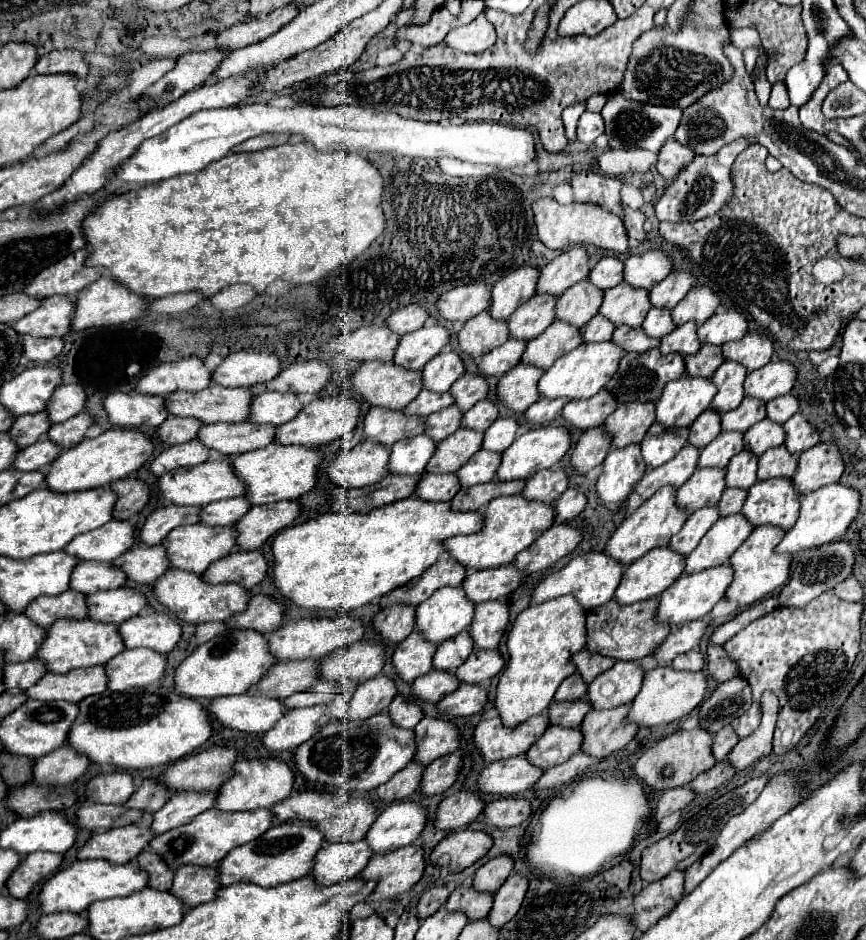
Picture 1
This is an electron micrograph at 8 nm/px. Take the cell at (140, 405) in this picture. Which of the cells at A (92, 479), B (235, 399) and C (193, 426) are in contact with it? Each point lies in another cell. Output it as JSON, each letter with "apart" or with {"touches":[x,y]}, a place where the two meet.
{"A":{"touches":[124,427]},"B":{"touches":[166,407]},"C":{"touches":[164,421]}}

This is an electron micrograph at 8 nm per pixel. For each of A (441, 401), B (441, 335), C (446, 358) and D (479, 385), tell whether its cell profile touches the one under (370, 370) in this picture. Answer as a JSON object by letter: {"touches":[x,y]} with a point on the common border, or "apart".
{"A":{"touches":[412,399]},"B":{"touches":[406,367]},"C":{"touches":[422,378]},"D":"apart"}

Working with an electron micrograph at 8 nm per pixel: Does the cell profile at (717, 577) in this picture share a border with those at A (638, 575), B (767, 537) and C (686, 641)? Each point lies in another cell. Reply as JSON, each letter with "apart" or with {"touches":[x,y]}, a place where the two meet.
{"A":{"touches":[671,584]},"B":{"touches":[732,579]},"C":{"touches":[689,622]}}

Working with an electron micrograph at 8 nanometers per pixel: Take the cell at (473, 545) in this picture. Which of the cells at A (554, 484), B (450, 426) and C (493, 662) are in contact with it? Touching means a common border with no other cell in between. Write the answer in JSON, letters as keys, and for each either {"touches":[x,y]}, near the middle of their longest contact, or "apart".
{"A":{"touches":[535,499]},"B":"apart","C":"apart"}

